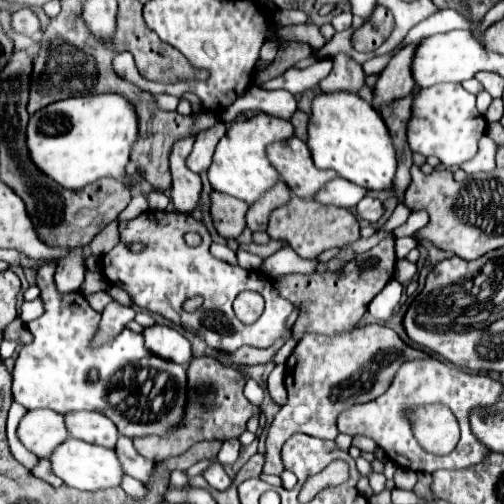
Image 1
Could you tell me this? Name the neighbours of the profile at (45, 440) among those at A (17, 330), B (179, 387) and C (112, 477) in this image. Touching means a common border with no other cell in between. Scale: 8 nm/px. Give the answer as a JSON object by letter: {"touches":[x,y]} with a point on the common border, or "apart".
{"A":"apart","B":{"touches":[49,409]},"C":{"touches":[58,447]}}

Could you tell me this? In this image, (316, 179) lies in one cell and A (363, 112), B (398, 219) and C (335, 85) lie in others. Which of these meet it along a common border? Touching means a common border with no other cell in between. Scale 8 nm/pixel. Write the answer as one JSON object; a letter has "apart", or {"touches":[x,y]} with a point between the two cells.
{"A":{"touches":[313,160]},"B":"apart","C":"apart"}

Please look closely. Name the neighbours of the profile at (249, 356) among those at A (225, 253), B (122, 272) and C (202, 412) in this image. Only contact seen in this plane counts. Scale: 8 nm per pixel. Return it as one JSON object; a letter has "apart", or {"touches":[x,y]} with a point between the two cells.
{"A":"apart","B":{"touches":[254,346]},"C":{"touches":[224,363]}}

